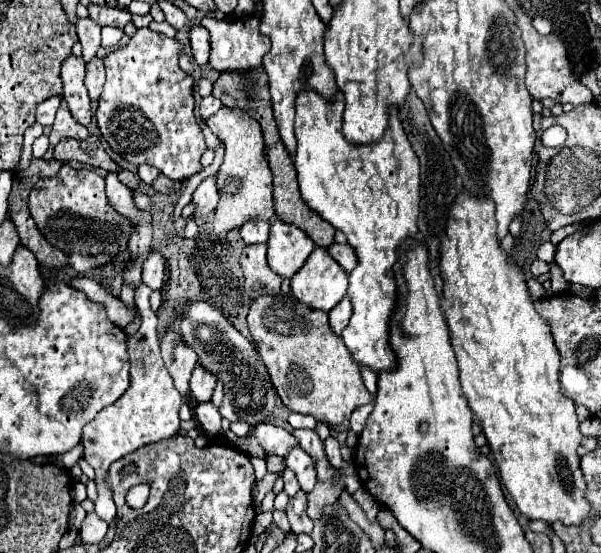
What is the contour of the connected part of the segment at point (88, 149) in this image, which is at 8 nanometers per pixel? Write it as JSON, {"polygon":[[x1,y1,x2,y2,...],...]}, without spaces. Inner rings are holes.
{"polygon":[[90,135,84,141,78,139,64,139,56,145,54,159,68,163,68,161,80,161,92,167,102,167,108,173,118,173,118,165,108,157,108,153,102,149,100,141]]}

